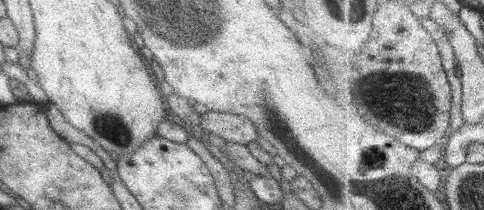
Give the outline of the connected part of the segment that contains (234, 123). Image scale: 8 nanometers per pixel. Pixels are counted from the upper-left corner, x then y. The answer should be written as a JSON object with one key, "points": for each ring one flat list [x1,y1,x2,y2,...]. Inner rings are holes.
{"points":[[207,111,199,115,198,127,202,135,212,133,225,142,246,144,258,138,252,122,241,115]]}

